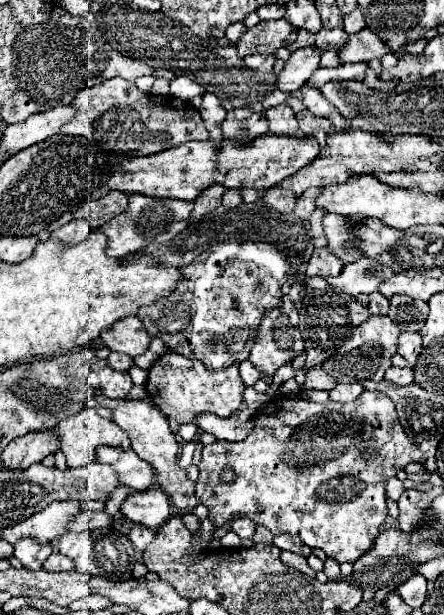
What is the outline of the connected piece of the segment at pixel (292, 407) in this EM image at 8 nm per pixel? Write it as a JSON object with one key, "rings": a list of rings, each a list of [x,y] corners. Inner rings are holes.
{"rings":[[[363,391],[355,405],[349,405],[347,409],[341,407],[341,411],[305,399],[277,397],[275,413],[259,413],[255,417],[255,427],[245,441],[216,440],[204,445],[195,495],[209,509],[209,519],[217,527],[235,517],[249,517],[267,527],[273,535],[291,533],[307,547],[323,549],[327,557],[337,563],[353,563],[373,547],[375,537],[381,533],[381,525],[387,519],[385,483],[413,461],[421,461],[421,451],[409,441],[393,401],[381,391]],[[223,467],[235,469],[235,483],[225,485],[219,481]]]}

